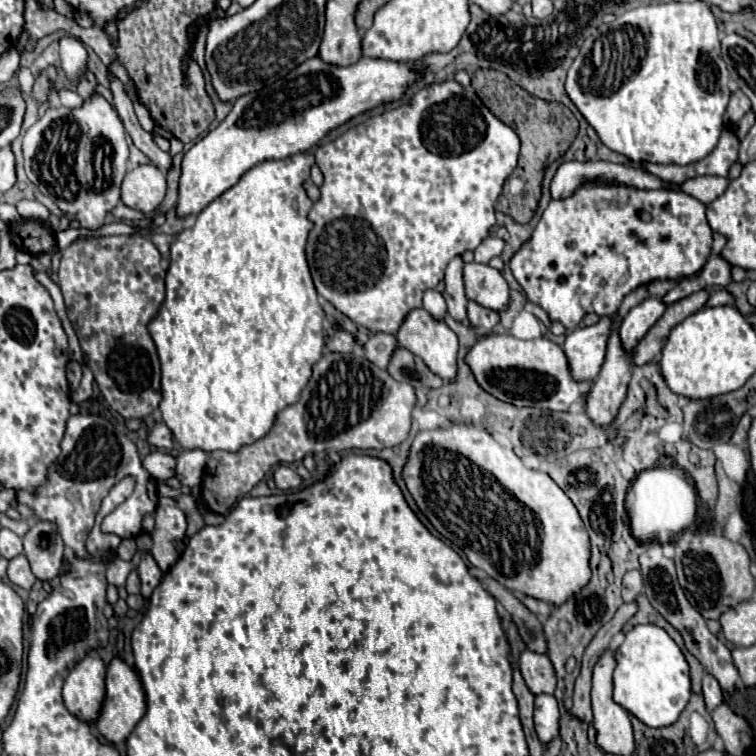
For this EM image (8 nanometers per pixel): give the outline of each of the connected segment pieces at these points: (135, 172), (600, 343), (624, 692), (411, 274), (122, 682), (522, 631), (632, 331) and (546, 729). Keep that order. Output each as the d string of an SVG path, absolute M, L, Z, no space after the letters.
M153 164L137 166L127 172L121 184L121 200L125 206L153 214L165 198L165 174Z
M601 318L595 326L577 328L567 334L563 352L575 382L593 380L605 360L605 346L611 330L611 318Z
M655 624L633 626L625 634L623 644L617 648L615 660L613 700L651 728L673 724L689 702L691 680L689 666L671 636Z
M445 80L439 84L425 86L407 104L401 104L401 106L387 110L379 116L373 116L373 118L357 124L355 128L347 130L337 140L319 146L315 152L315 162L323 172L323 184L319 188L321 198L313 204L313 208L309 212L309 220L313 222L313 230L309 232L309 240L307 240L307 262L309 262L317 292L327 302L331 302L339 312L343 312L347 318L351 318L355 324L365 326L371 332L395 334L401 320L405 318L405 314L423 304L421 302L423 292L429 288L435 288L437 282L443 278L445 264L449 264L451 258L461 256L465 250L475 250L483 242L483 238L487 238L491 226L495 224L495 200L501 194L503 182L515 170L517 156L519 156L517 134L489 112L489 108L479 100L479 96L475 94L475 90L471 86L465 88L457 80Z
M115 658L111 662L111 666L107 668L107 678L105 678L105 700L101 706L101 712L95 720L95 728L99 730L99 734L109 742L109 744L121 744L129 738L129 734L133 732L133 728L137 726L137 722L143 718L145 714L145 694L139 682L139 676L133 668L129 668L123 660Z
M483 578L483 584L487 588L487 592L503 604L503 608L511 614L517 630L519 630L519 636L523 638L527 650L531 652L537 652L537 654L543 654L547 650L547 640L545 640L545 634L543 634L543 626L541 622L519 602L519 598L507 590L503 584L499 584L497 580L491 580L491 578Z
M651 296L629 310L629 314L623 318L621 328L619 328L621 342L629 354L637 346L637 342L647 334L647 330L663 316L665 308L667 304L661 298Z
M535 696L535 730L543 746L555 736L559 736L559 708L555 696Z

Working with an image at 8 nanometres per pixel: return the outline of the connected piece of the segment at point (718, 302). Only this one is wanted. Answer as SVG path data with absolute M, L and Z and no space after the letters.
M717 290L717 292L711 292L705 306L715 308L715 306L725 306L725 304L733 304L733 296L729 292L725 292L725 290Z

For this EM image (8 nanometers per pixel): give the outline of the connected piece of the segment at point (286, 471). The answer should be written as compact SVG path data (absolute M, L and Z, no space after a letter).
M279 466L275 470L275 484L281 490L295 490L295 488L301 486L301 482L303 482L301 476L293 468L289 468L289 466Z

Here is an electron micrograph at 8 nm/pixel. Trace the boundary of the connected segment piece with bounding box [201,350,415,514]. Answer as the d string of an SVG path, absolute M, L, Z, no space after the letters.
M355 350L349 354L341 354L341 352L323 354L323 358L313 366L313 376L307 382L307 386L303 388L299 400L295 404L287 406L277 416L275 426L271 428L271 432L265 438L261 438L255 444L249 444L233 454L231 452L209 454L205 474L201 480L201 496L211 512L227 514L227 510L231 510L233 504L241 496L245 496L251 488L255 488L265 478L265 474L277 464L301 462L307 454L319 454L325 450L341 452L341 450L351 450L351 448L359 448L359 450L393 448L393 446L401 444L409 434L413 406L415 406L415 390L405 382L393 380L387 370L381 370L375 364L371 364L365 358L363 350Z

